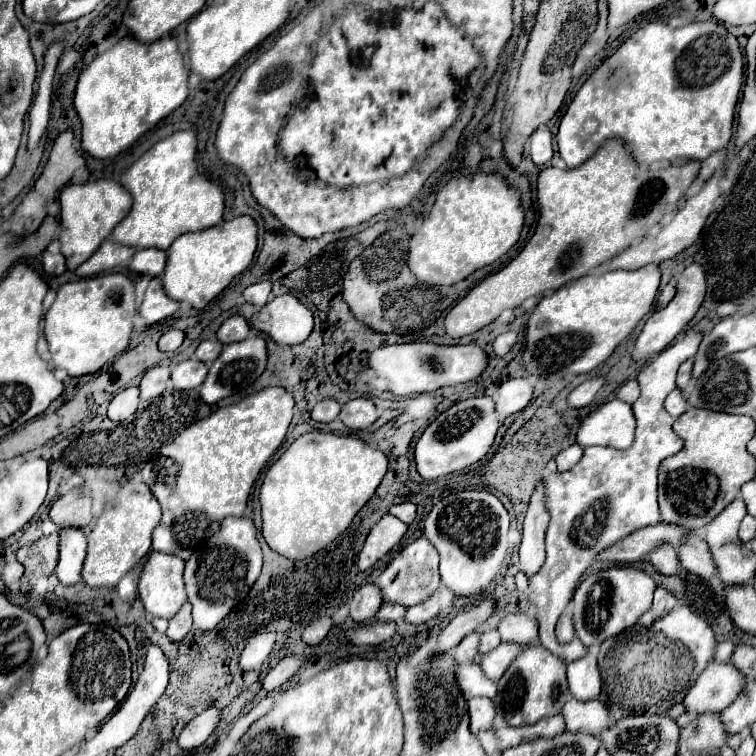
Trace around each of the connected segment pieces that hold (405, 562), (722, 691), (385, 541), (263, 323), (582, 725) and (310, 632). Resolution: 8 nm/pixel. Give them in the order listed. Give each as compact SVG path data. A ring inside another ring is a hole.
M426 537L416 539L414 543L406 545L392 563L380 573L376 579L376 585L382 591L382 597L386 603L398 603L404 607L420 605L424 603L440 585L440 573L438 573L438 553L434 551L432 543Z
M710 661L708 667L698 675L692 689L688 689L688 693L684 697L684 707L692 715L700 715L700 713L708 713L708 711L718 713L736 699L740 689L742 689L742 675L736 671L736 667L732 663Z
M384 515L368 533L364 547L360 551L360 569L366 571L368 567L372 567L378 559L382 559L388 551L392 551L392 547L396 543L400 543L400 539L404 537L408 525L402 523L400 519L396 519L394 515Z
M280 295L252 317L252 325L270 335L276 343L298 345L310 335L314 319L310 309L306 309L294 295Z
M570 699L562 707L562 715L566 719L568 731L586 731L590 735L600 735L604 729L610 727L610 713L602 701L578 701Z
M330 617L316 619L316 621L312 621L312 623L304 629L302 641L304 641L306 645L320 645L320 643L328 637L330 629L332 629L332 619L330 619Z

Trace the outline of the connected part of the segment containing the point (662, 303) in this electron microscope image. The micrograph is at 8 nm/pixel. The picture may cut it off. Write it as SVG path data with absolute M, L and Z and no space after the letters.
M671 279L666 287L660 291L660 295L657 298L656 309L661 310L668 305L668 303L673 299L676 293L676 282Z

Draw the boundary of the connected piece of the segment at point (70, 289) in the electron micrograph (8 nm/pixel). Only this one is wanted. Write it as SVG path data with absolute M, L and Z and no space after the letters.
M108 273L108 275L78 279L78 281L62 285L58 289L54 305L48 309L48 313L44 317L44 335L50 345L54 367L66 369L68 375L78 377L78 375L96 373L110 359L120 355L130 345L132 317L136 315L134 299L136 299L134 297L134 283L126 273Z

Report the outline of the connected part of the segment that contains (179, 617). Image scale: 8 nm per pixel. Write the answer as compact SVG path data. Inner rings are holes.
M184 603L182 609L176 613L176 617L170 619L170 627L166 631L166 635L170 637L170 641L182 641L188 635L188 631L192 629L190 609L192 609L192 605L190 603Z

